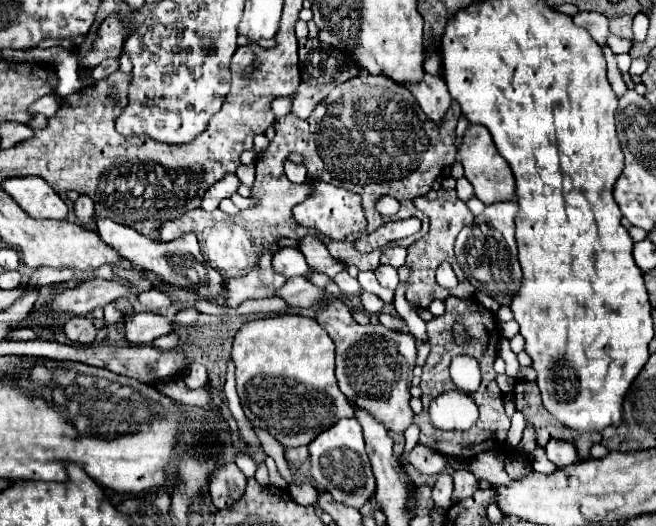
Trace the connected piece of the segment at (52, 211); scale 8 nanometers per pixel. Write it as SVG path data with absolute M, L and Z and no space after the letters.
M10 178L2 184L2 190L32 218L64 220L68 214L66 202L42 178Z

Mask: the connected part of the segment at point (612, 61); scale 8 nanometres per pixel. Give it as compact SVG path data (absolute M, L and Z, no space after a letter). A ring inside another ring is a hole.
M605 46L602 47L602 51L607 63L608 80L615 94L620 98L628 88L622 79L621 71L618 68L615 55L612 50L608 46Z

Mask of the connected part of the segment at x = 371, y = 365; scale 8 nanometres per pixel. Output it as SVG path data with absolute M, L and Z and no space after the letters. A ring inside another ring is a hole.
M340 302L326 306L316 320L336 344L336 378L346 398L372 412L372 416L376 416L388 430L404 432L414 420L414 412L410 408L412 370L416 366L414 336L408 332L388 330L380 324L360 326L352 318L350 310Z

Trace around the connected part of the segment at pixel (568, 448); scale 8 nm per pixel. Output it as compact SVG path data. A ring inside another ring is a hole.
M552 438L548 444L546 444L546 454L548 454L548 460L554 462L558 468L560 466L568 466L572 462L580 462L578 454L576 454L576 448L570 444L570 442L564 442L564 440L556 440Z

